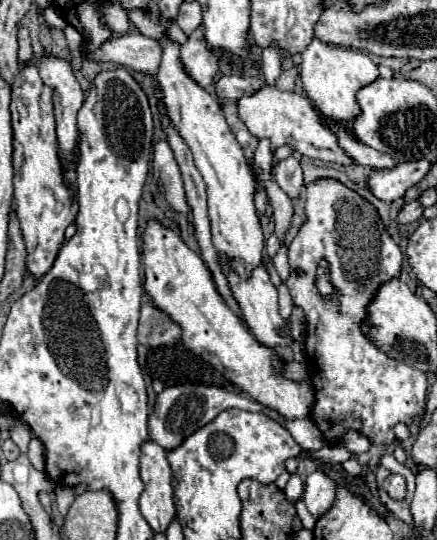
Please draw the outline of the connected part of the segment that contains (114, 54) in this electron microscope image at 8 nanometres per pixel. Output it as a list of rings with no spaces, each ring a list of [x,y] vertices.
[[[140,32],[124,34],[120,38],[110,38],[94,54],[84,54],[84,44],[80,46],[82,56],[94,62],[114,62],[128,70],[142,72],[146,76],[156,76],[162,58],[162,46],[154,38],[146,38]]]

